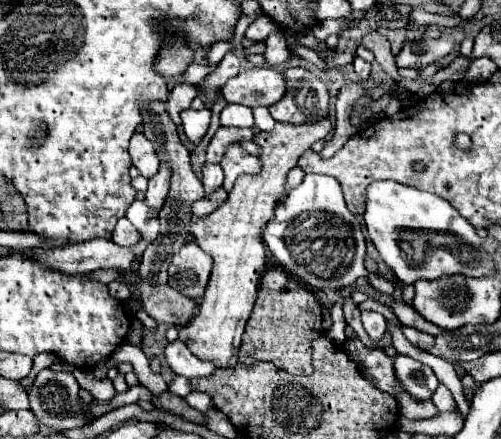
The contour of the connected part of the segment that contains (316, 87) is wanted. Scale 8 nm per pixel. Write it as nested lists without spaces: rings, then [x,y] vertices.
[[[289,68],[283,72],[283,78],[285,78],[285,96],[269,106],[269,112],[271,116],[277,120],[277,122],[285,122],[285,124],[301,124],[301,122],[313,122],[313,120],[319,120],[323,116],[329,114],[329,94],[327,94],[327,86],[307,68]]]

